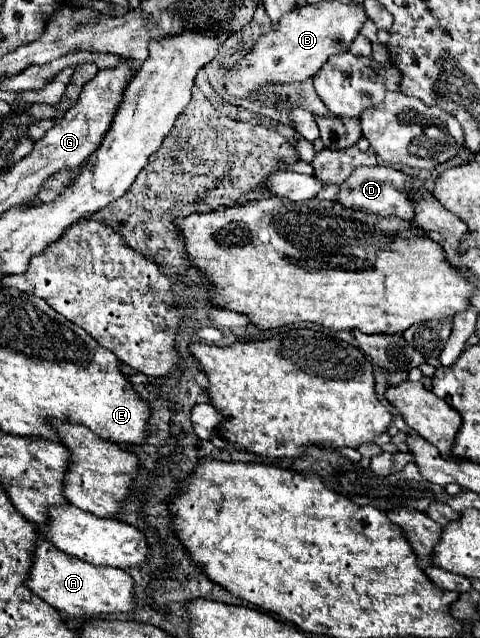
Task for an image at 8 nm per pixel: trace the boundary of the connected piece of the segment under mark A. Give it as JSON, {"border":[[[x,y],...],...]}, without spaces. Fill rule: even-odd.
{"border":[[[42,536],[36,540],[34,546],[36,548],[32,552],[32,566],[26,578],[26,586],[58,612],[78,618],[98,618],[112,612],[130,612],[134,608],[134,584],[130,574],[126,574],[124,570],[110,566],[92,566],[88,562],[72,558],[62,550],[54,548]]]}

